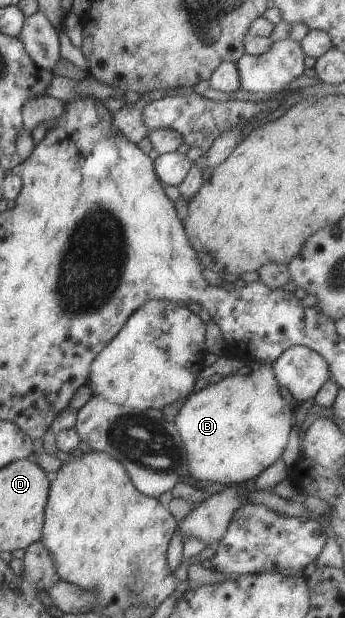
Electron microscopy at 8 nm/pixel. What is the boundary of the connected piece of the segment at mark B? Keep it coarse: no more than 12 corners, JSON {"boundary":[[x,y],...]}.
{"boundary":[[272,365],[189,394],[189,477],[255,479],[287,444]]}

